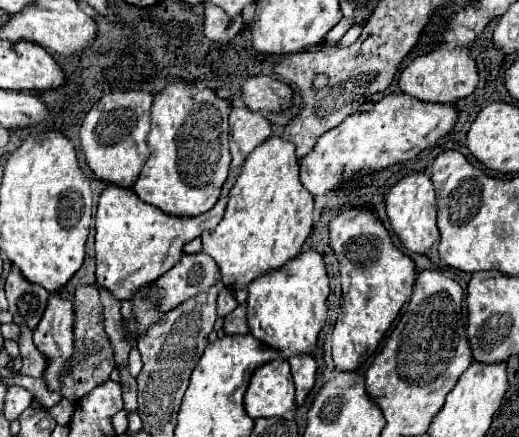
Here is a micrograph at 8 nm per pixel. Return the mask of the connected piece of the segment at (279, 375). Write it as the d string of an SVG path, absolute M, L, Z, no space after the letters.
M274 359L256 369L244 395L244 409L252 419L282 417L294 407L294 381L286 359Z

